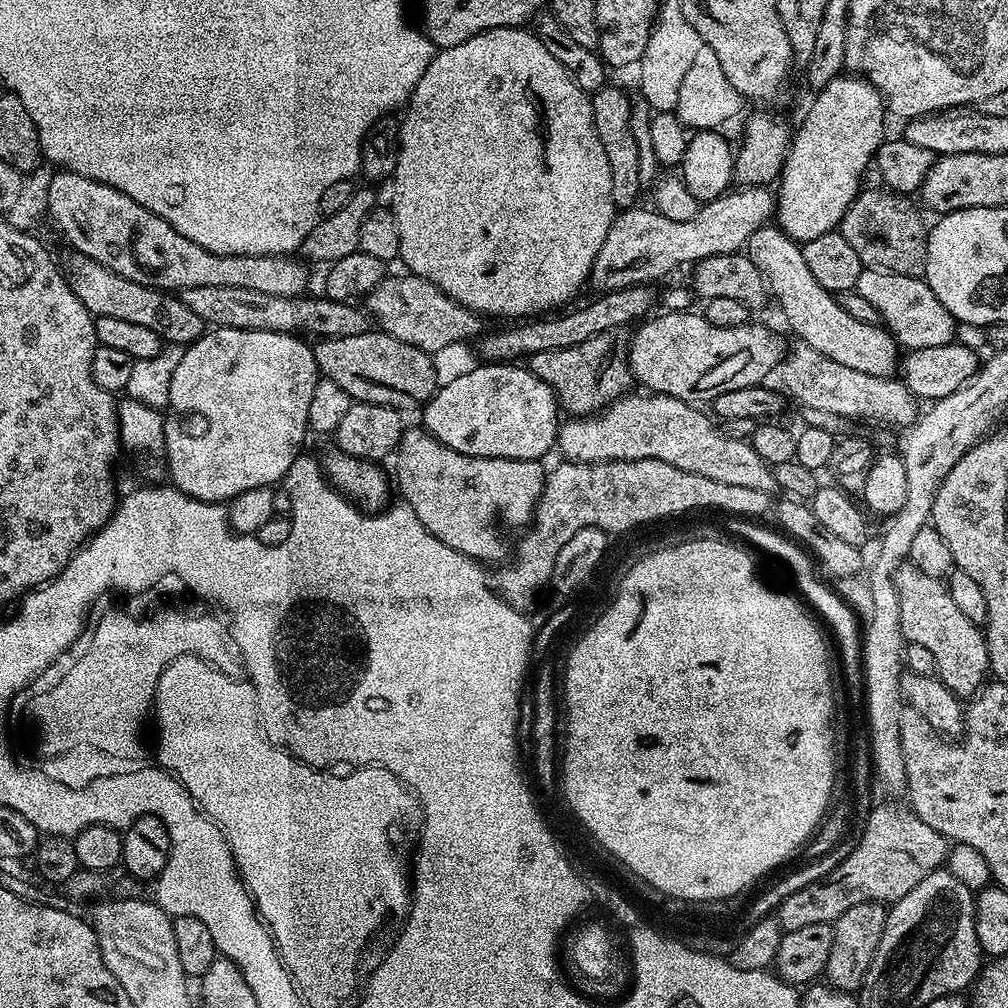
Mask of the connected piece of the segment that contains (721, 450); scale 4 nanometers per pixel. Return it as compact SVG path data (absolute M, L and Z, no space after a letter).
M659 394L643 395L622 396L594 416L565 419L558 433L558 452L564 455L561 457L578 464L597 464L599 460L661 460L670 466L678 466L683 472L698 474L714 482L726 482L726 486L742 486L746 490L762 490L769 494L777 491L773 465L759 456L752 443L728 437L720 426L712 425L713 417L707 411L699 412L696 409L699 407L689 401Z

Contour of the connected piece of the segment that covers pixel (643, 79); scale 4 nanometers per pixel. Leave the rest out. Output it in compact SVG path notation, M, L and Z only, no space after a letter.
M679 8L673 9L673 14L666 12L659 19L659 26L653 29L652 37L649 38L647 48L643 52L643 58L638 61L638 69L640 68L639 93L656 112L675 111L683 79L703 46L701 36L694 26L686 21Z

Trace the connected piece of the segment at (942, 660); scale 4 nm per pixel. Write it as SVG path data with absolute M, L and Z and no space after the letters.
M911 562L896 571L896 589L900 599L900 625L908 644L917 644L934 654L936 676L954 695L971 698L984 687L990 676L988 642L981 625L958 611L950 598L948 585L938 578L922 574Z

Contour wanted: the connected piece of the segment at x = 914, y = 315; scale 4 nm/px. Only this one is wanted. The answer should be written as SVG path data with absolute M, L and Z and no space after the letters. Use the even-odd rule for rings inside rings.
M864 268L854 291L878 310L880 324L892 333L901 349L930 350L930 346L946 346L956 340L957 320L938 302L938 294L921 277Z

